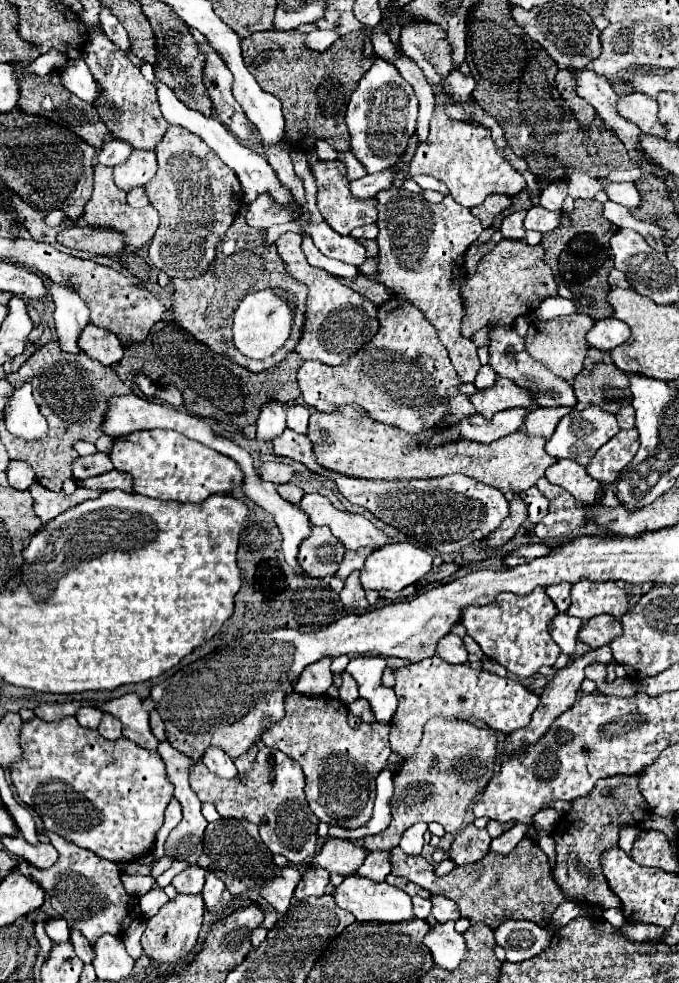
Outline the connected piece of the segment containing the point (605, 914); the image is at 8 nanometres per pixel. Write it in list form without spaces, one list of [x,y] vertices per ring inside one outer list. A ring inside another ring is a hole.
[[[599,910],[597,914],[599,914],[601,918],[605,918],[609,924],[615,924],[617,928],[621,928],[621,922],[625,922],[621,910]]]

